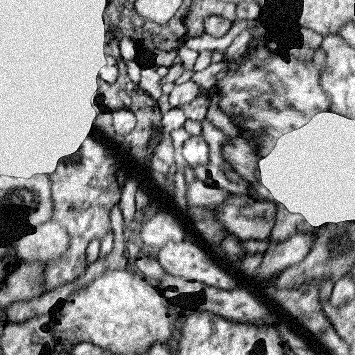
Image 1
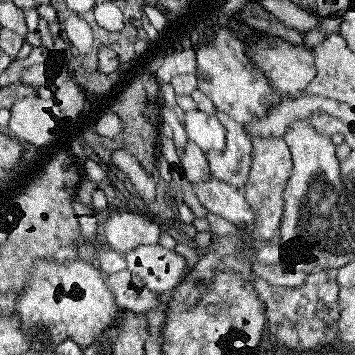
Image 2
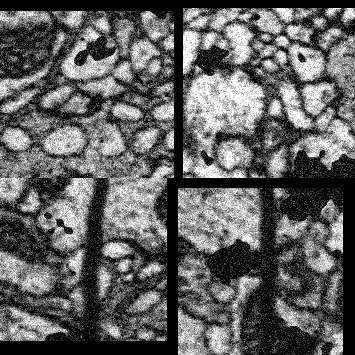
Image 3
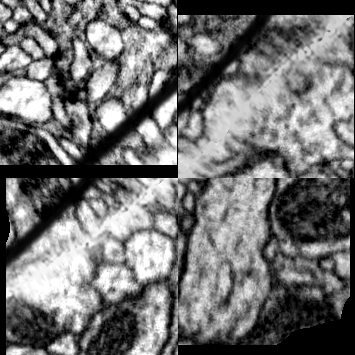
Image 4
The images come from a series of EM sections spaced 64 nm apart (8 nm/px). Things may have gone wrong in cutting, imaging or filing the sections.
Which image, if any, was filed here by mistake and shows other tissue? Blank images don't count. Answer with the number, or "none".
none

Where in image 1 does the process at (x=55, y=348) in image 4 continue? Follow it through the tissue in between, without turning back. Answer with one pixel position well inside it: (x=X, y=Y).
(x=84, y=351)

